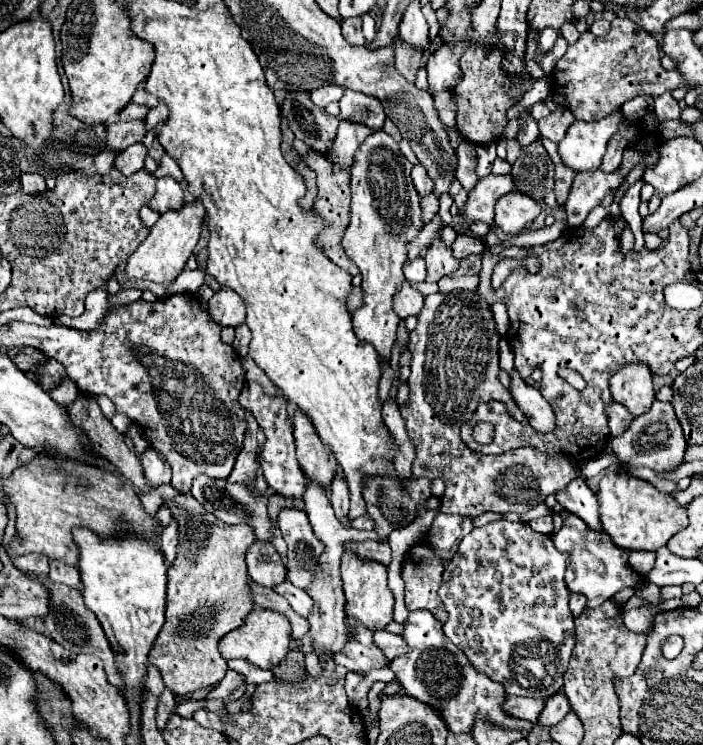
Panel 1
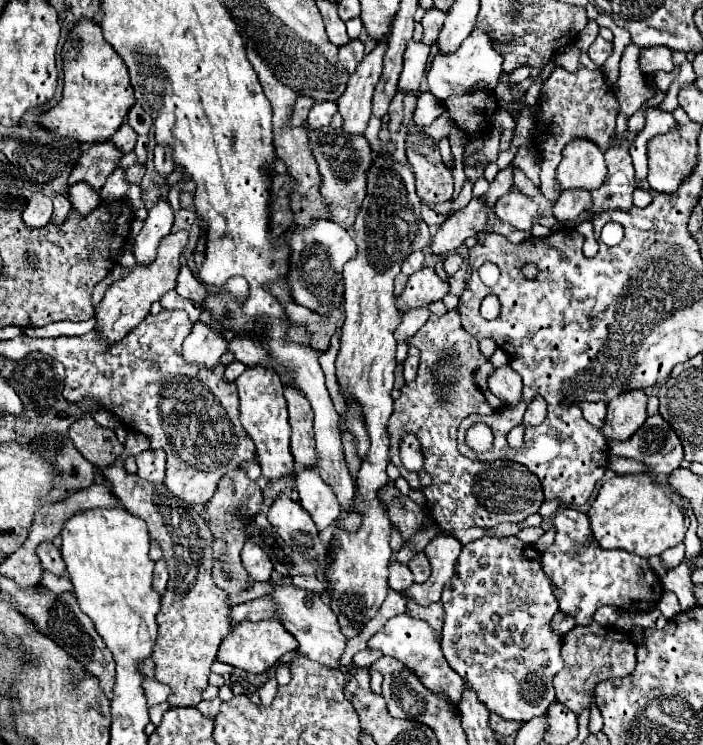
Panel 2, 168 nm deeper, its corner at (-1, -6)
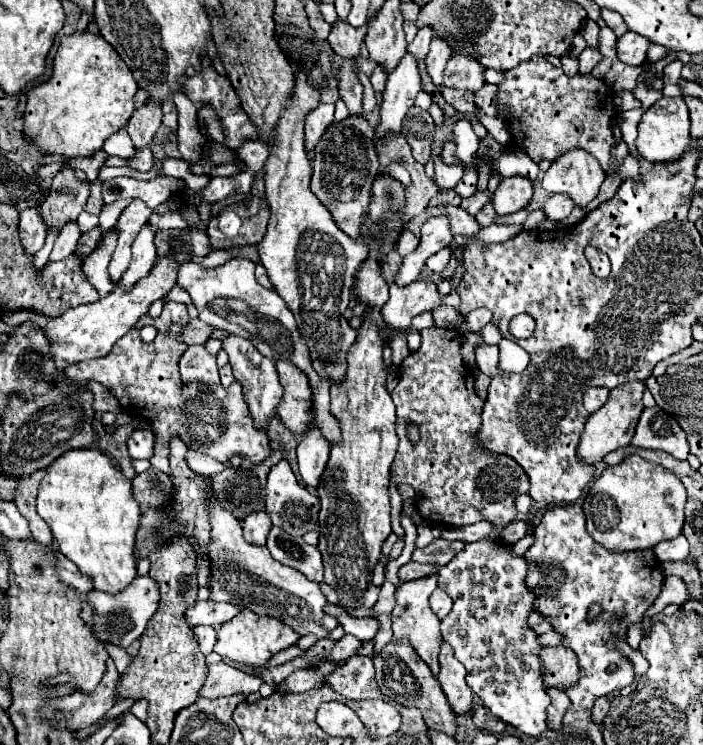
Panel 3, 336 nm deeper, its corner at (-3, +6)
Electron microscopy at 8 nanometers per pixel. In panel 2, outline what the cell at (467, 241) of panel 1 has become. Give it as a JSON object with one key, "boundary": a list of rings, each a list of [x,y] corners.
{"boundary":[[[450,254],[446,260],[444,260],[444,270],[446,270],[446,274],[448,276],[452,276],[454,272],[458,272],[460,270],[460,266],[462,266],[462,262],[464,262],[464,258],[460,256],[460,254]]]}

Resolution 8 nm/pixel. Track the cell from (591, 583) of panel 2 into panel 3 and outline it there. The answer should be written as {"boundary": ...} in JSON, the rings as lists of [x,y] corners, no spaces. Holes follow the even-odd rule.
{"boundary":[[[578,504],[548,508],[544,512],[540,524],[534,528],[534,542],[526,550],[524,558],[528,558],[528,576],[526,576],[524,584],[528,584],[528,588],[532,588],[532,592],[536,592],[536,608],[534,610],[540,612],[542,616],[546,616],[546,620],[552,624],[552,630],[562,636],[562,646],[572,648],[572,652],[576,652],[576,658],[580,664],[580,678],[576,680],[576,684],[572,684],[572,688],[564,690],[572,702],[568,712],[564,714],[564,724],[570,724],[570,722],[582,720],[582,718],[590,718],[590,710],[592,710],[596,698],[612,694],[614,690],[622,690],[624,686],[632,684],[632,680],[634,680],[632,664],[614,646],[614,640],[626,638],[628,628],[638,624],[642,620],[644,612],[658,598],[658,594],[662,590],[662,582],[664,582],[662,566],[652,550],[616,554],[606,548],[600,548],[600,544],[596,544],[588,536],[584,512]],[[592,604],[600,604],[602,612],[598,618],[588,620],[588,612],[590,612]],[[616,610],[624,610],[626,618],[616,620]],[[612,664],[616,664],[614,670],[610,668]]]}

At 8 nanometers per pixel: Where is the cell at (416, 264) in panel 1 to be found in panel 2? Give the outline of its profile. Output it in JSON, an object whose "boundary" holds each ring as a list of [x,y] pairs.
{"boundary":[[[416,250],[416,252],[412,252],[412,254],[404,260],[404,264],[402,264],[402,274],[412,276],[414,272],[422,270],[422,266],[424,266],[424,256],[422,256],[420,250]]]}

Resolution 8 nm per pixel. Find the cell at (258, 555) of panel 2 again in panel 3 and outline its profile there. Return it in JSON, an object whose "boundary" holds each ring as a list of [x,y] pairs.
{"boundary":[[[258,510],[258,512],[250,512],[244,520],[242,520],[242,528],[244,528],[244,538],[250,542],[250,544],[256,544],[256,546],[264,546],[266,544],[266,536],[272,528],[272,522],[266,514],[266,510]]]}

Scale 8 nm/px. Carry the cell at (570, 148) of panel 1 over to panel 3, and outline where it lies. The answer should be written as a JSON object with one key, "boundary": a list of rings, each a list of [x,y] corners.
{"boundary":[[[572,150],[560,156],[542,178],[542,188],[548,194],[566,194],[574,206],[584,208],[598,196],[604,172],[594,156],[584,150]]]}

